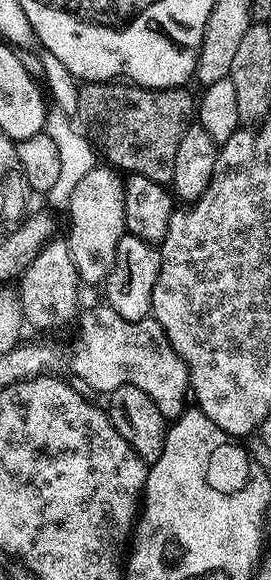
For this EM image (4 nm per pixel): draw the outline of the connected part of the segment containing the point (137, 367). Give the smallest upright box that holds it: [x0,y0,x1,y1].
[22,305,190,421]

